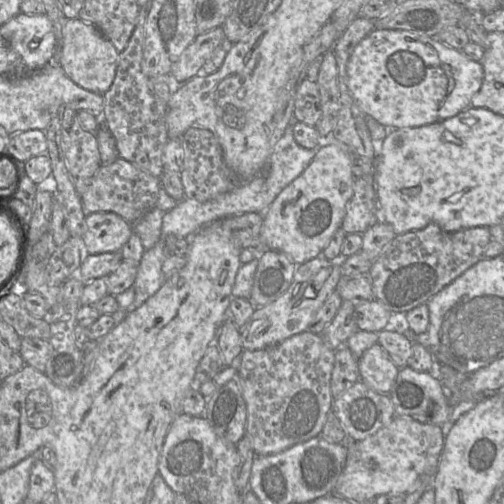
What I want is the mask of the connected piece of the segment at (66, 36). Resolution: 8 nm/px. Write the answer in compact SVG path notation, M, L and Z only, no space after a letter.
M79 18L65 20L62 27L59 65L75 84L103 95L114 81L118 60L119 52L93 24Z

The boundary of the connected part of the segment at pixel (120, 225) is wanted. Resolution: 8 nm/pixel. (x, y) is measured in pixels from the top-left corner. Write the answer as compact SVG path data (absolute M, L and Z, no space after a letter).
M113 212L88 213L85 221L85 255L120 251L133 233L132 225Z

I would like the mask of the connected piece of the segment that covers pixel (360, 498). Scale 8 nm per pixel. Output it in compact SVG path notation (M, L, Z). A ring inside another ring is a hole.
M395 416L391 423L363 440L349 441L344 469L334 494L350 501L371 503L377 496L405 496L426 484L433 488L445 438L441 427L420 423L408 416Z

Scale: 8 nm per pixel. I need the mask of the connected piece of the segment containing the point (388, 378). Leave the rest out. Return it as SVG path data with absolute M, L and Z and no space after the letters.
M378 343L362 354L358 366L360 381L382 394L390 393L400 369Z

